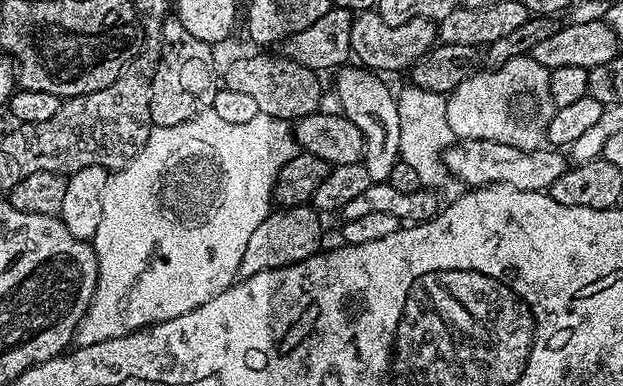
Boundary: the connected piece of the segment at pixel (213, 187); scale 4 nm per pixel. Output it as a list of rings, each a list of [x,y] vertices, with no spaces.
[[[212,111],[199,112],[194,118],[182,122],[178,126],[153,127],[149,132],[142,150],[132,160],[129,160],[123,168],[115,169],[109,175],[106,182],[106,190],[102,190],[102,222],[98,222],[96,235],[90,243],[96,249],[98,258],[98,282],[94,290],[94,298],[90,302],[88,312],[78,322],[76,327],[75,343],[81,348],[94,346],[94,342],[106,342],[110,338],[122,338],[131,332],[139,332],[140,329],[150,324],[166,322],[170,318],[178,318],[218,295],[222,290],[229,288],[237,279],[242,254],[246,254],[246,246],[250,243],[250,237],[262,222],[274,210],[274,193],[276,191],[276,179],[278,170],[290,162],[290,158],[298,151],[294,128],[289,121],[279,120],[273,116],[256,116],[251,122],[225,122],[218,118],[218,114]]]

